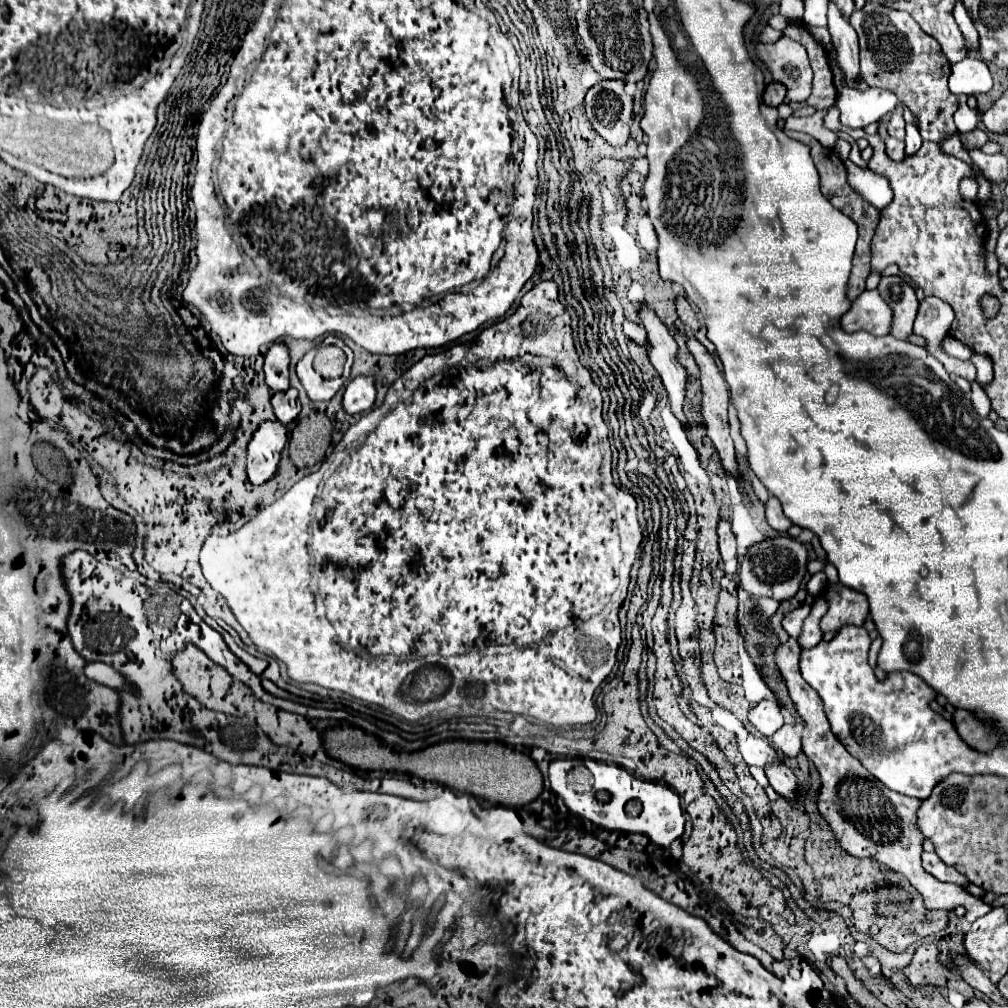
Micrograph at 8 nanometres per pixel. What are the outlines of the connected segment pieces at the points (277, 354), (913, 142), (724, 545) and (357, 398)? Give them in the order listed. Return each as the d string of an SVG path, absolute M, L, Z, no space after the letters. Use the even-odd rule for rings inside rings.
M275 342L265 354L265 382L275 392L289 388L289 350L283 342Z
M907 124L907 136L905 136L905 156L913 156L921 148L921 136L915 124Z
M719 522L717 528L719 534L719 552L721 552L721 560L727 562L731 558L735 558L735 536L731 532L731 524L729 522Z
M357 376L353 378L343 394L343 408L349 414L359 414L369 410L375 404L375 378L373 376Z

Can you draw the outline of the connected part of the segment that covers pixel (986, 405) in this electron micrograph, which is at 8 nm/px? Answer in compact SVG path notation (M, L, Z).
M971 382L971 402L973 402L975 410L979 412L979 416L985 418L985 416L989 414L989 410L991 410L991 402L989 402L987 394L979 388L977 382Z

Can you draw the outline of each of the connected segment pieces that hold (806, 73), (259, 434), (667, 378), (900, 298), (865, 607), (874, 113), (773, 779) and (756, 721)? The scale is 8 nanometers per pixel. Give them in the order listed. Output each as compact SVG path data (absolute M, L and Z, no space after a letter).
M781 36L775 44L757 44L757 58L767 66L773 82L787 88L787 98L791 102L805 102L811 94L813 72L805 48Z
M265 420L257 428L251 442L247 444L247 474L251 484L261 486L277 474L285 442L287 430L283 424Z
M639 304L637 308L639 324L647 330L647 352L649 360L659 372L663 386L669 394L671 412L681 424L687 424L687 418L683 416L683 396L685 396L685 368L677 362L677 344L667 332L665 324L655 316L655 312L647 304Z
M883 276L877 290L883 300L887 300L887 304L893 308L891 336L907 340L913 334L913 322L919 308L919 300L915 296L913 286L901 276Z
M827 582L821 590L821 596L825 596L829 606L819 624L823 632L837 632L845 624L863 626L869 614L869 602L861 592L855 592L841 582Z
M841 74L841 88L837 96L837 108L841 112L839 120L843 126L849 128L865 128L873 122L877 122L883 114L891 112L897 106L897 96L887 90L879 88L867 88L857 90L851 88L843 74Z
M773 762L771 766L765 768L765 776L777 794L793 800L795 790L797 790L797 780L795 780L791 768L787 768L783 762Z
M761 700L749 710L749 722L767 738L771 738L783 726L783 714L775 700Z

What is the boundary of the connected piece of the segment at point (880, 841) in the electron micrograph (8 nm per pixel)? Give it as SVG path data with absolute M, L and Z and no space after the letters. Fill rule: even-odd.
M789 638L787 642L783 642L783 676L785 676L787 688L789 688L789 696L795 704L795 710L801 716L801 720L805 722L803 752L815 764L815 768L821 776L817 808L819 808L819 814L831 826L837 846L855 858L871 858L871 860L887 866L889 870L903 874L911 882L911 886L915 886L915 890L923 896L923 904L927 910L949 910L951 912L957 906L963 906L967 910L969 922L975 922L979 916L987 914L991 910L991 906L987 906L981 898L971 896L957 884L939 882L935 876L927 874L921 868L923 836L915 826L915 812L917 812L921 800L887 790L879 780L875 780L875 776L871 776L861 766L859 760L855 760L843 748L843 744L835 738L835 734L829 728L819 694L811 686L807 686L805 680L801 678L799 654L801 654L801 650L797 644L797 638Z

